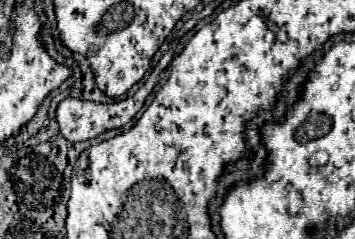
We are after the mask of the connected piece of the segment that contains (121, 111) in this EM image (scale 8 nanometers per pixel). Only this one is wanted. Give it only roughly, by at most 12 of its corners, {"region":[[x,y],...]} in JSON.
{"region":[[149,77],[133,97],[95,103],[73,97],[57,107],[63,137],[89,141],[121,129],[153,91]]}

